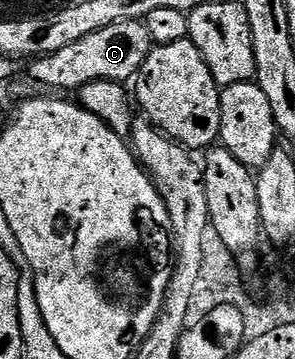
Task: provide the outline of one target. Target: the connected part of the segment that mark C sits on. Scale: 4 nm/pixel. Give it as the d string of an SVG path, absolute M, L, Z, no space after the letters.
M121 21L112 27L104 27L76 43L64 47L64 51L36 57L29 62L30 77L46 89L74 89L80 91L88 83L112 81L126 83L137 78L138 69L148 59L152 42L142 21Z

